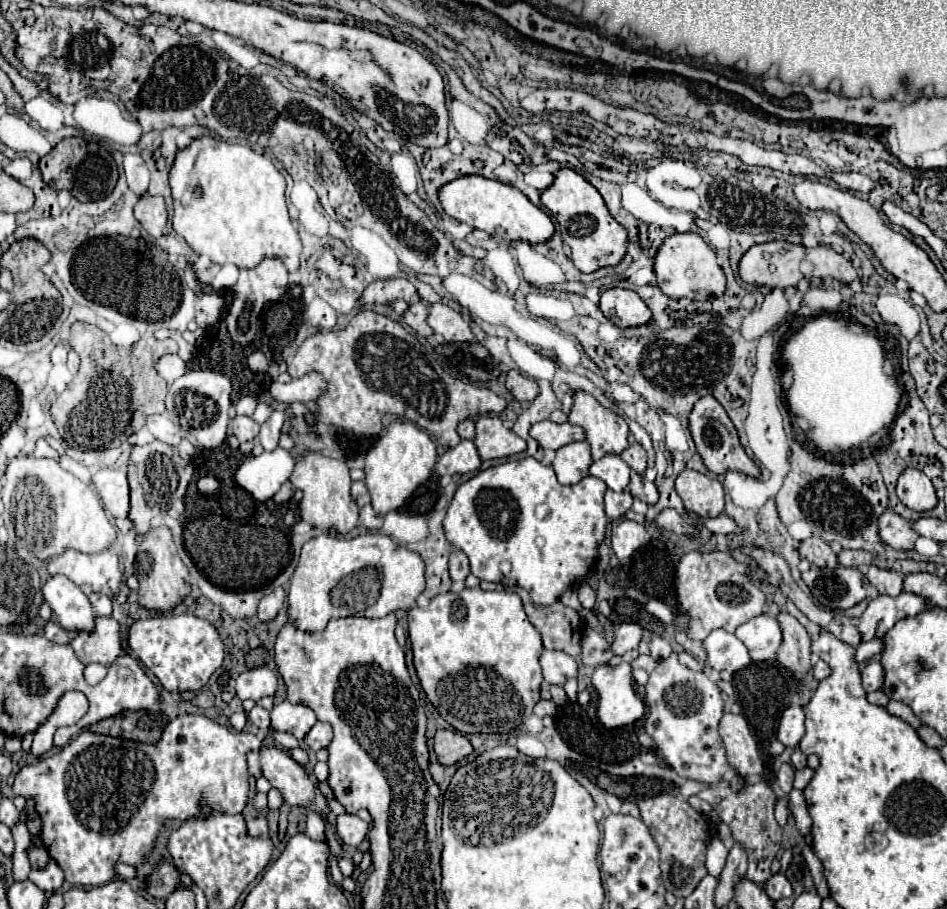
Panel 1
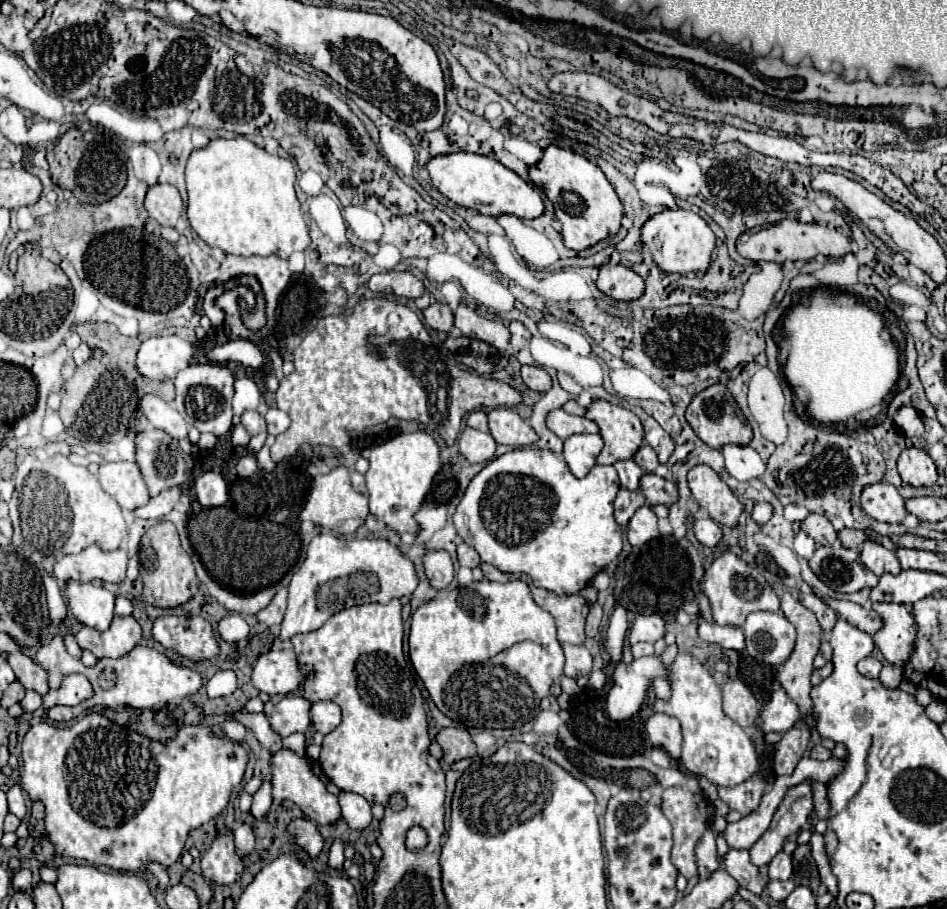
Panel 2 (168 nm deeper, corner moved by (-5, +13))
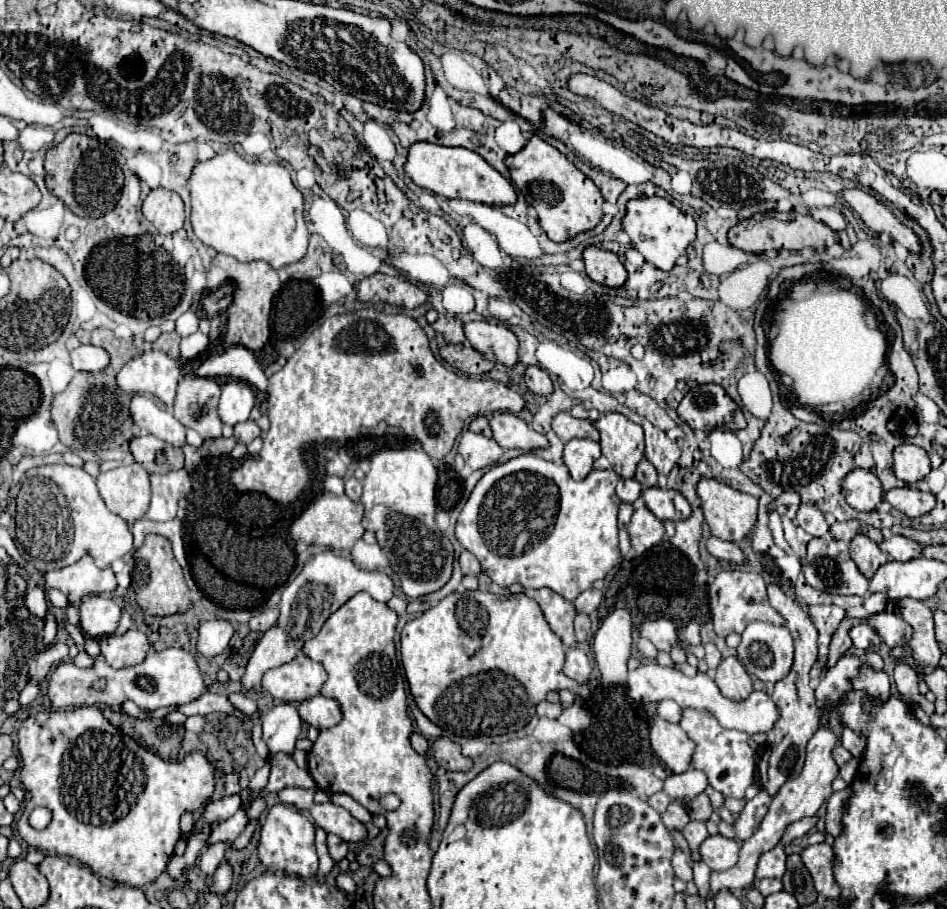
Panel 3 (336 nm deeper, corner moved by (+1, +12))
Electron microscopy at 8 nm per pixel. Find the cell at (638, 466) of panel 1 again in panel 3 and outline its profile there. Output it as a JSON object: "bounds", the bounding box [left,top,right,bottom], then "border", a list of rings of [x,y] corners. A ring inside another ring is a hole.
{"bounds":[635,458,657,490],"border":[[[643,458],[643,460],[639,462],[635,480],[641,484],[643,490],[657,486],[657,470],[653,470],[653,464],[651,464],[647,458]]]}

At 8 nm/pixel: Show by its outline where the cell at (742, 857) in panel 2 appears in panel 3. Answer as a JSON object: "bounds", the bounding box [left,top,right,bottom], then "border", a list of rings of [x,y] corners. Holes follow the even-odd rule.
{"bounds":[699,834,739,870],"border":[[[715,834],[701,842],[699,854],[711,870],[729,870],[739,858],[739,844],[731,838],[725,838],[723,834]]]}

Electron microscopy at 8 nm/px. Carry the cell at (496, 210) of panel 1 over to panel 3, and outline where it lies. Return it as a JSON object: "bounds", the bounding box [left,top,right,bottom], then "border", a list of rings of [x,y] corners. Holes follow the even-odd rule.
{"bounds":[405,142,517,206],"border":[[[415,142],[409,146],[405,174],[421,188],[445,198],[465,198],[481,204],[507,206],[517,200],[517,194],[507,178],[489,166],[477,152],[455,146],[441,146],[431,142]]]}

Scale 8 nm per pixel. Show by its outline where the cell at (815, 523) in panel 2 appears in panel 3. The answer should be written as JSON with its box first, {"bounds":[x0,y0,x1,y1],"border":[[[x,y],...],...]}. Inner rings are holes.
{"bounds":[795,504,829,536],"border":[[[801,504],[795,516],[795,524],[799,524],[811,536],[825,536],[829,532],[829,524],[825,522],[823,512],[813,504]]]}

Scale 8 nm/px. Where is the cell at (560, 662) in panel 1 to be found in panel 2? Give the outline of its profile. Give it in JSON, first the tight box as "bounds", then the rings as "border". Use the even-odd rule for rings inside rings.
{"bounds":[561,645,591,677],"border":[[[561,645],[565,653],[565,667],[563,675],[577,677],[587,675],[591,671],[591,655],[583,645]]]}

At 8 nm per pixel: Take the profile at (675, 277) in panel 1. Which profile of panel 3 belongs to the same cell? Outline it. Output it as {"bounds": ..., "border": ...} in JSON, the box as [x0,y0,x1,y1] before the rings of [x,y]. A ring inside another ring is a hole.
{"bounds":[621,196,695,270],"border":[[[643,196],[627,202],[627,212],[621,220],[623,230],[629,234],[633,248],[637,248],[647,262],[659,270],[671,270],[677,258],[685,254],[685,248],[695,240],[695,220],[691,214],[681,212],[669,200],[661,196]]]}

